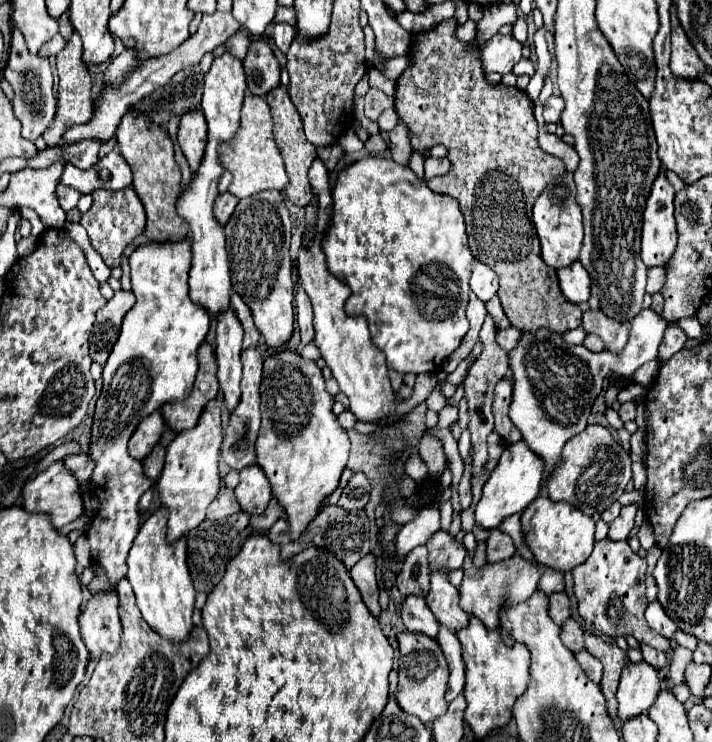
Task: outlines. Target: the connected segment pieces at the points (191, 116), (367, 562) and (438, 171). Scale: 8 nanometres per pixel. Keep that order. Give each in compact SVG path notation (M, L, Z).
M192 110L182 116L178 144L188 160L190 170L198 170L198 162L202 162L202 154L206 150L206 120L202 118L202 112Z
M372 554L364 556L352 570L350 576L356 584L356 588L362 594L362 600L372 616L380 616L380 604L378 604L378 586L376 586L376 560Z
M426 158L424 162L424 168L426 168L426 180L434 178L434 176L442 176L450 170L450 160L448 158Z

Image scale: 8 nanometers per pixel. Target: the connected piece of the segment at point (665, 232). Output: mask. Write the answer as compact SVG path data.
M664 168L654 180L642 222L642 262L646 266L664 266L676 250L674 188Z

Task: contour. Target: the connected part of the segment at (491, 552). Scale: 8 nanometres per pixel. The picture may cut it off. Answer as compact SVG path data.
M492 530L486 544L488 544L488 562L490 564L512 558L516 554L516 546L514 546L512 538L500 530Z

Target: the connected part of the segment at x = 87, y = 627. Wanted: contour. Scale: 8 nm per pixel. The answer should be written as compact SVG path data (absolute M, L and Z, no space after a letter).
M108 586L106 592L90 598L80 614L80 628L82 638L94 658L100 658L104 652L118 652L122 624L118 616L116 586Z

